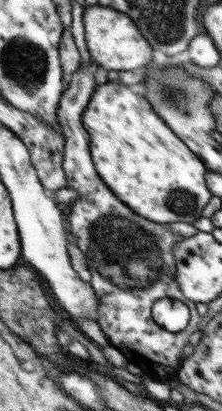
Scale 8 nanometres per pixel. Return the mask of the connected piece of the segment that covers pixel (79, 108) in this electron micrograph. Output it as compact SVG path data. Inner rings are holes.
M92 60L72 74L56 112L56 119L65 138L63 170L67 188L74 189L80 195L72 202L70 214L67 215L70 233L76 237L76 245L87 258L86 263L92 276L90 283L99 303L96 321L108 337L110 346L121 351L129 363L136 364L146 375L172 377L176 375L183 360L182 348L189 344L189 335L199 329L202 316L197 312L198 305L186 299L180 288L147 289L158 283L170 283L174 279L172 247L182 236L174 235L162 224L146 221L130 211L122 201L114 197L114 193L104 185L94 169L88 147L89 133L83 128L82 117L97 86L94 80L97 67L97 63ZM142 288L144 291L138 291ZM164 297L182 301L189 307L190 321L182 333L166 331L154 321L151 307Z

